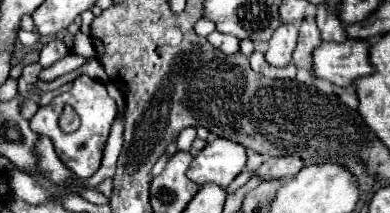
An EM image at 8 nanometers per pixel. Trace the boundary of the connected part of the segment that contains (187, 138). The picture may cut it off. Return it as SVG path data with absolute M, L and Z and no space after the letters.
M188 126L188 128L184 128L184 130L178 134L178 140L176 140L176 144L178 144L178 150L190 152L194 138L196 138L196 128L194 128L194 126Z

